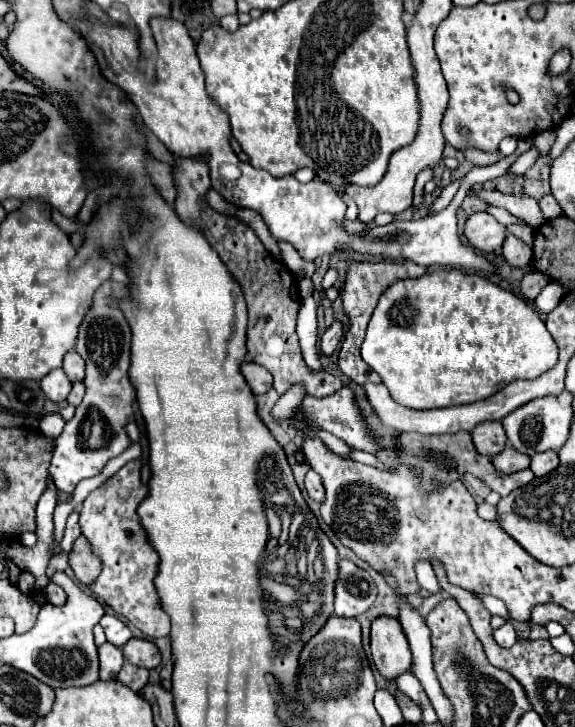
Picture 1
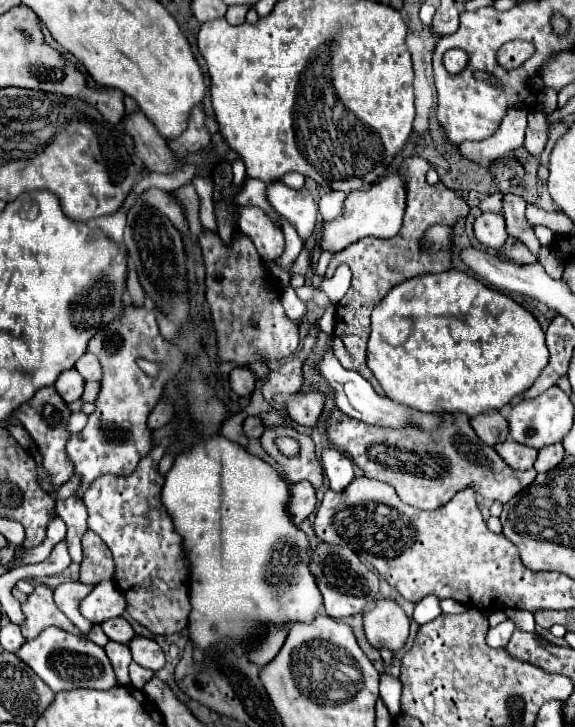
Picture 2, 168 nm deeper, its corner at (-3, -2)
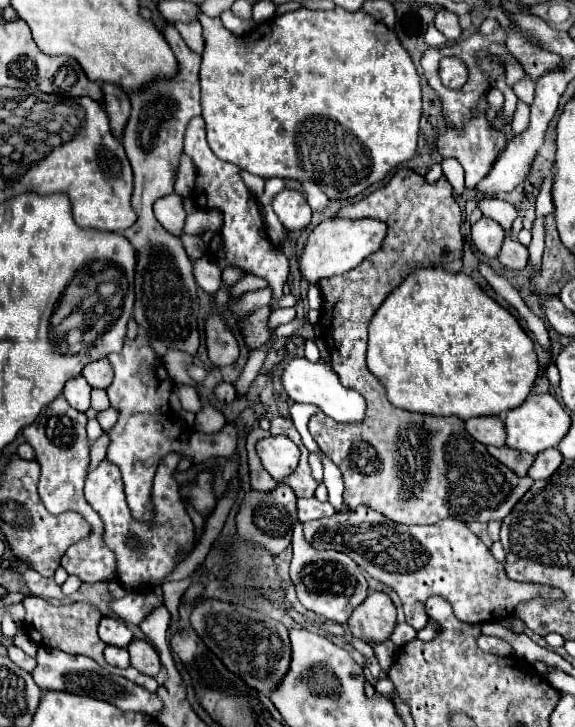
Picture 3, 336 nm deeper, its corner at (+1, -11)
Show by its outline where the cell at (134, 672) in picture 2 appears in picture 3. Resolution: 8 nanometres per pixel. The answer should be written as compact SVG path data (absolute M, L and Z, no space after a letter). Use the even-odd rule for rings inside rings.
M27 597L23 601L23 605L25 605L25 611L27 611L25 613L25 623L33 625L33 629L37 629L41 633L41 645L47 645L47 647L51 645L51 647L61 649L61 651L71 653L71 655L87 655L87 657L95 659L99 665L111 674L127 677L129 681L141 685L147 691L155 691L159 687L153 677L143 675L143 673L135 671L133 667L119 669L107 664L103 655L106 644L97 637L97 625L101 621L101 615L99 615L97 607L91 607L91 605L85 605L85 603L71 603L71 605L55 607L55 605L51 605L49 601L45 601L41 597Z

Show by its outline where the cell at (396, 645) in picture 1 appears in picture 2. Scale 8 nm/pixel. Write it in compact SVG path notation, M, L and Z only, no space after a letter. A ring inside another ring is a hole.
M381 598L371 610L363 612L363 630L377 650L389 648L395 652L409 636L409 618L395 600Z

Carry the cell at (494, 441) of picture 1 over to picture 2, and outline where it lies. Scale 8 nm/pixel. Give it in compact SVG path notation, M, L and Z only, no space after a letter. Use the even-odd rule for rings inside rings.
M461 270L421 274L405 280L389 290L371 314L367 364L387 398L419 412L465 412L467 416L475 416L471 418L471 426L489 446L503 442L509 434L503 414L491 410L501 410L515 398L521 398L547 366L547 358L545 334L533 314L509 296L487 288L481 280L475 280Z

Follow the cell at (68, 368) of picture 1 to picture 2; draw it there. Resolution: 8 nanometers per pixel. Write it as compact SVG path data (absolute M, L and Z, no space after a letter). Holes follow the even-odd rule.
M89 352L83 358L79 358L79 362L75 364L75 368L79 370L79 374L85 380L101 380L101 376L103 376L103 368L101 368L97 356L89 354Z

